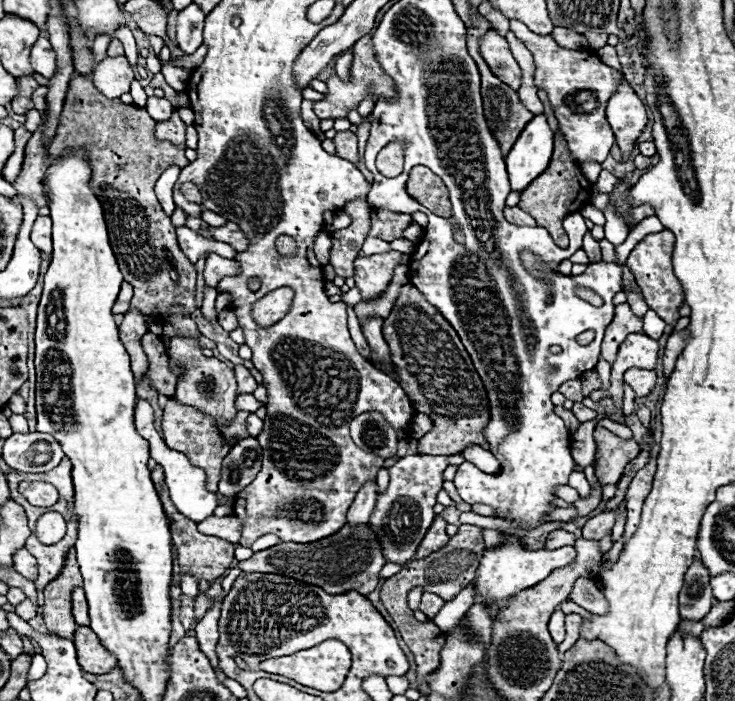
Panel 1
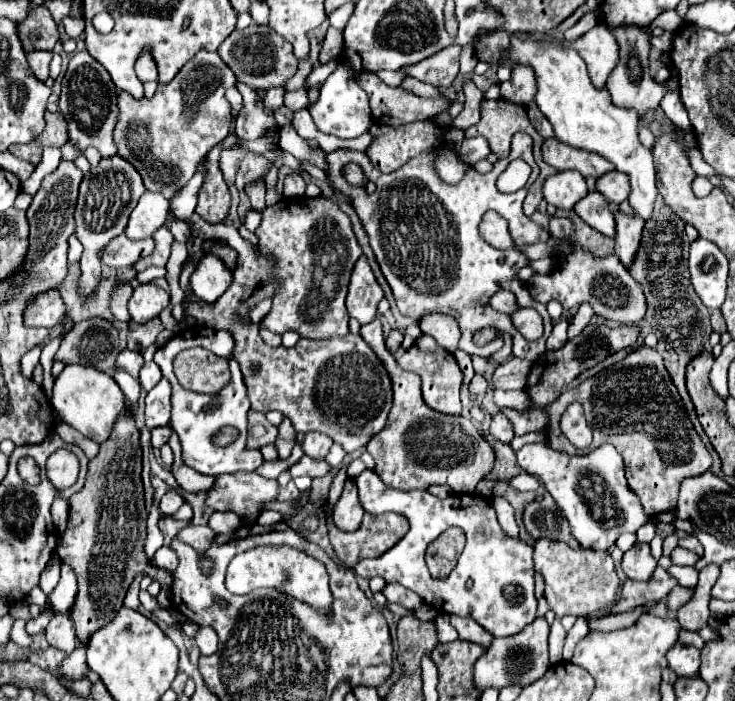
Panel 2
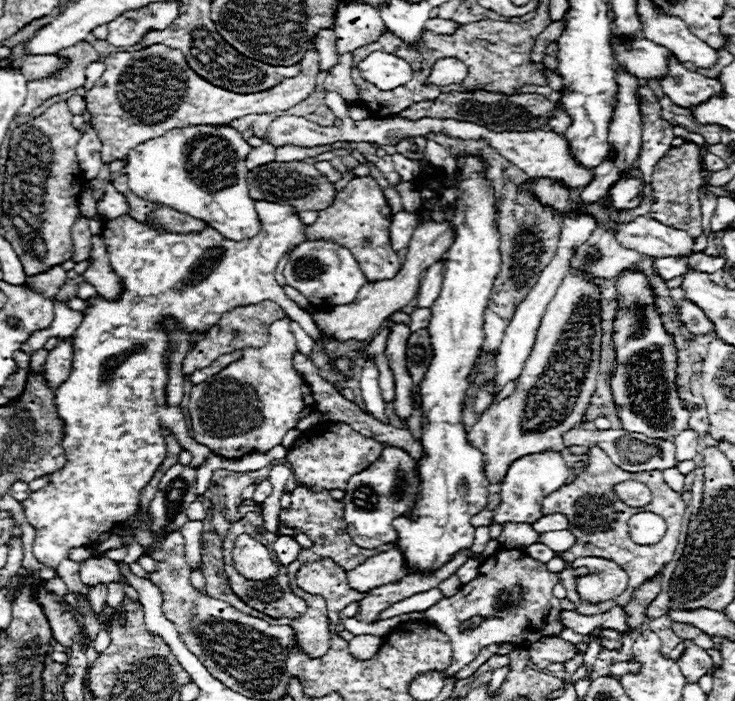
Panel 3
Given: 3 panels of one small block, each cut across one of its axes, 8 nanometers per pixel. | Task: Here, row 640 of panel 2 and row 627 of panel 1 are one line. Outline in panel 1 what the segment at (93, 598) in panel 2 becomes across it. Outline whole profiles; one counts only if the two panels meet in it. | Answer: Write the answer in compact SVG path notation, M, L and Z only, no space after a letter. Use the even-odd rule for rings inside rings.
M80 626L74 634L74 644L78 652L78 662L82 670L90 674L108 674L116 668L116 658L98 640L98 636L88 628Z

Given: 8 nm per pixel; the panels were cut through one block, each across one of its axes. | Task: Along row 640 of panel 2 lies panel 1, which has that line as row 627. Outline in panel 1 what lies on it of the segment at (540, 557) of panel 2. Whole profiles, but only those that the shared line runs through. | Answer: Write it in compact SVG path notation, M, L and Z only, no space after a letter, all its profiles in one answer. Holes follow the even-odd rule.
M556 610L550 617L548 629L552 639L557 643L561 643L565 638L565 614Z

